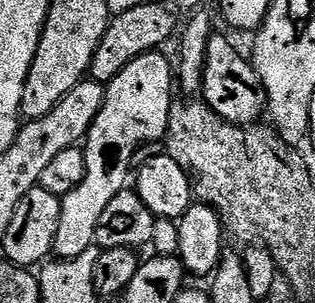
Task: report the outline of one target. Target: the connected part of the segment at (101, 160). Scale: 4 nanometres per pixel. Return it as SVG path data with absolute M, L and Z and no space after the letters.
M163 52L145 53L137 56L121 72L117 73L112 82L106 83L103 92L103 102L85 139L85 180L73 188L59 203L59 219L55 225L55 244L53 254L56 259L81 256L89 247L95 245L97 220L101 220L101 212L122 190L128 189L129 179L133 174L131 161L139 150L139 142L155 142L166 135L171 125L171 82L173 86L173 62L163 55Z

